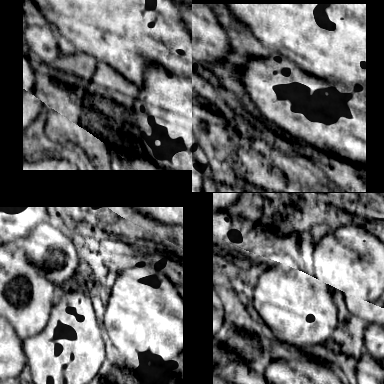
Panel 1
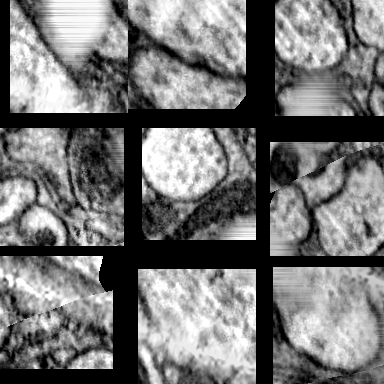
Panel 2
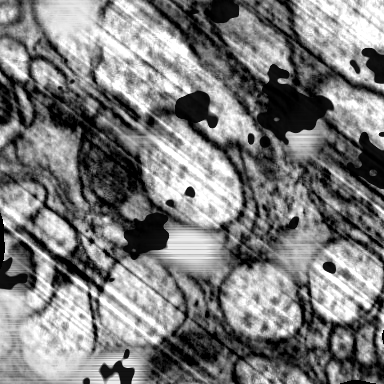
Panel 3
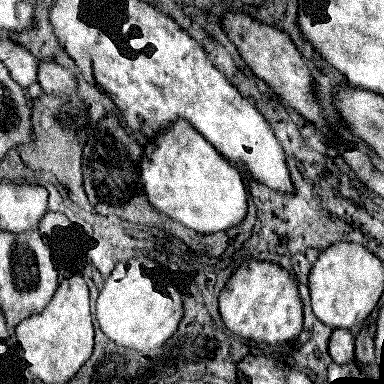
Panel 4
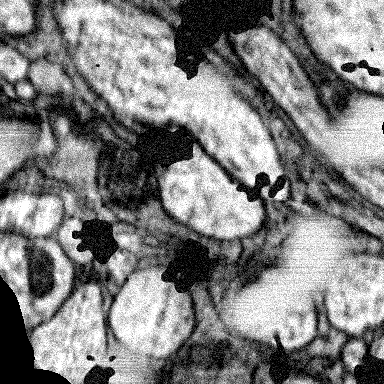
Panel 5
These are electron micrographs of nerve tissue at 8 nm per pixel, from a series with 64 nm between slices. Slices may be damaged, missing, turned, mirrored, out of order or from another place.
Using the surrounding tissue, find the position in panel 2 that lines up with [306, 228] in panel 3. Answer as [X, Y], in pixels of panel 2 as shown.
[60, 340]

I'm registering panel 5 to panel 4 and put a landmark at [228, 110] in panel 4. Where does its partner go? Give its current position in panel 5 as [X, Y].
[214, 106]

